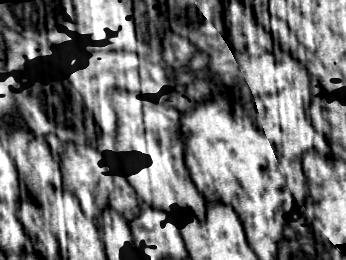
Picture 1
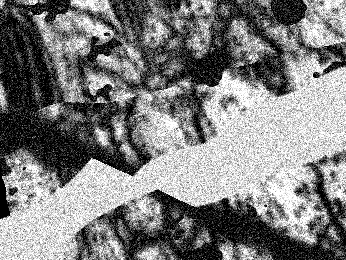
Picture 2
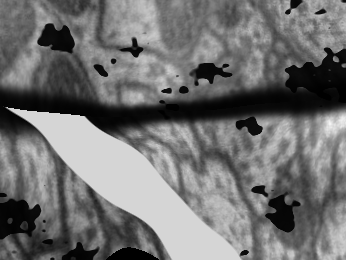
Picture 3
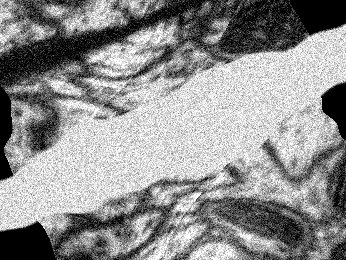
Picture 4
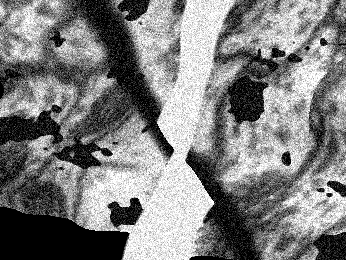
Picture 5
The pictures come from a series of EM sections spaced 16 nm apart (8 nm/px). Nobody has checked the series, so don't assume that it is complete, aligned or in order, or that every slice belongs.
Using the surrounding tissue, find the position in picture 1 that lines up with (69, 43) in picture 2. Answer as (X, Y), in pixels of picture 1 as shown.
(98, 81)

